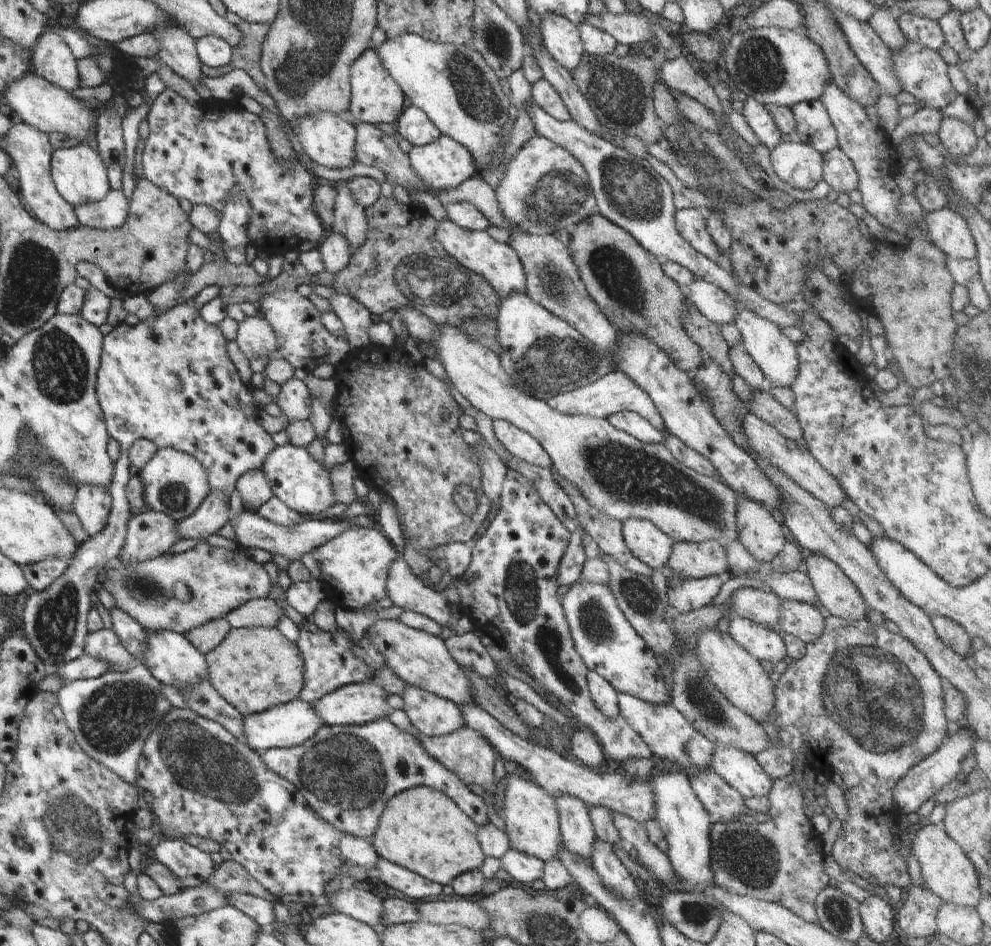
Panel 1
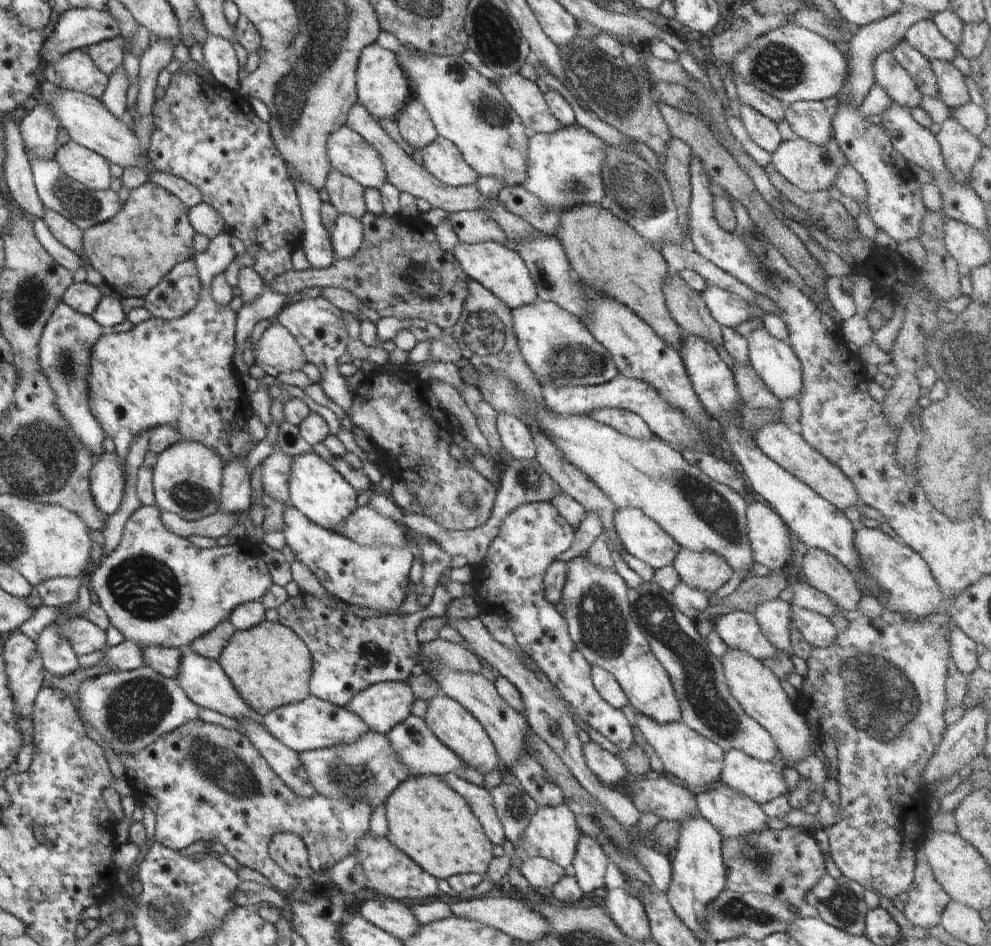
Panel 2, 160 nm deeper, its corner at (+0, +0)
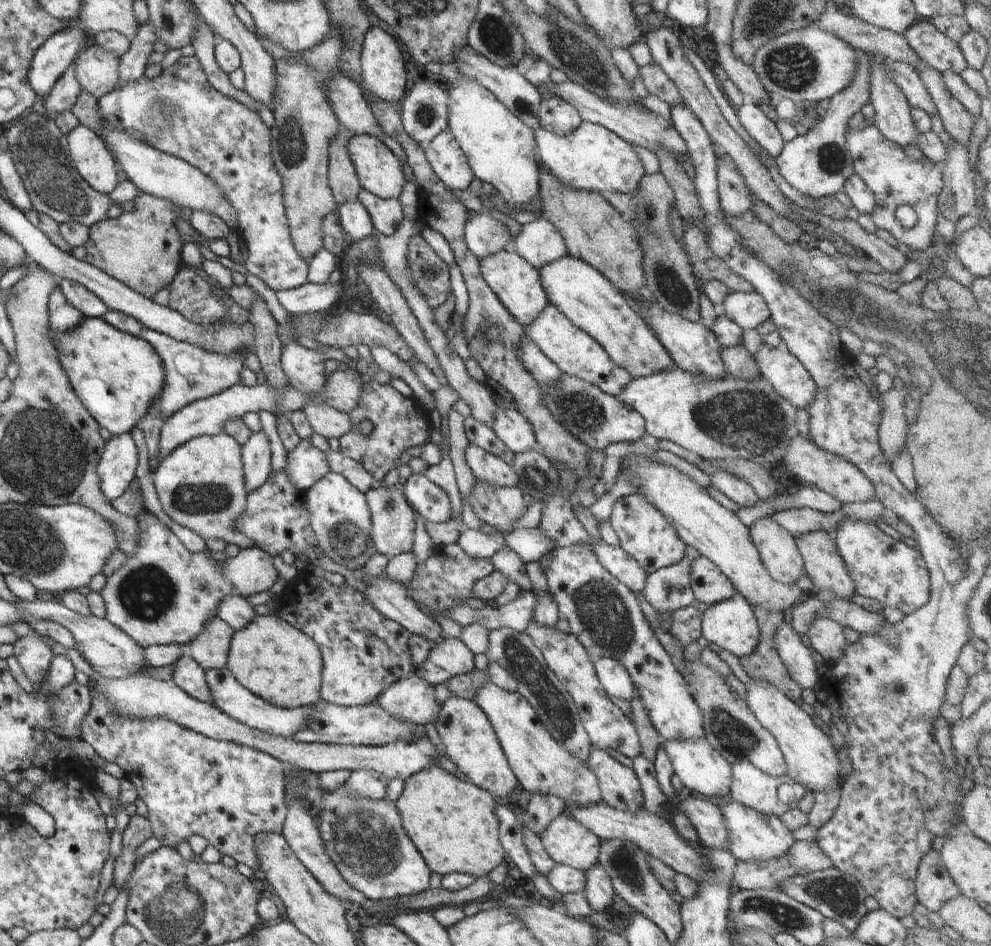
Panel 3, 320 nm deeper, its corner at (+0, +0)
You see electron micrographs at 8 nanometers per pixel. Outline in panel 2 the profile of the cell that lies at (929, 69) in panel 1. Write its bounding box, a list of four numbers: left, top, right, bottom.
[928,60,971,110]

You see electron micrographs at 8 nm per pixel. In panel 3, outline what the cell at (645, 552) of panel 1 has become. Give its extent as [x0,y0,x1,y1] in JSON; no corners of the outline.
[610,493,687,574]

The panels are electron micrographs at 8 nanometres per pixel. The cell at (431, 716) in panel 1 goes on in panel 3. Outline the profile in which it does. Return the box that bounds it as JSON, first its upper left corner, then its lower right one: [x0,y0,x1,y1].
[434,696,522,801]

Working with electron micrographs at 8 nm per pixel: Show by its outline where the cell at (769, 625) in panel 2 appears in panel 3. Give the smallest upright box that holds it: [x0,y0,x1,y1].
[774,620,819,695]

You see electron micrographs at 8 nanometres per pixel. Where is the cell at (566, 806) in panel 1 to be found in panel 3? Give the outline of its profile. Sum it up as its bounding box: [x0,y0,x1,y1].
[583,864,615,912]

